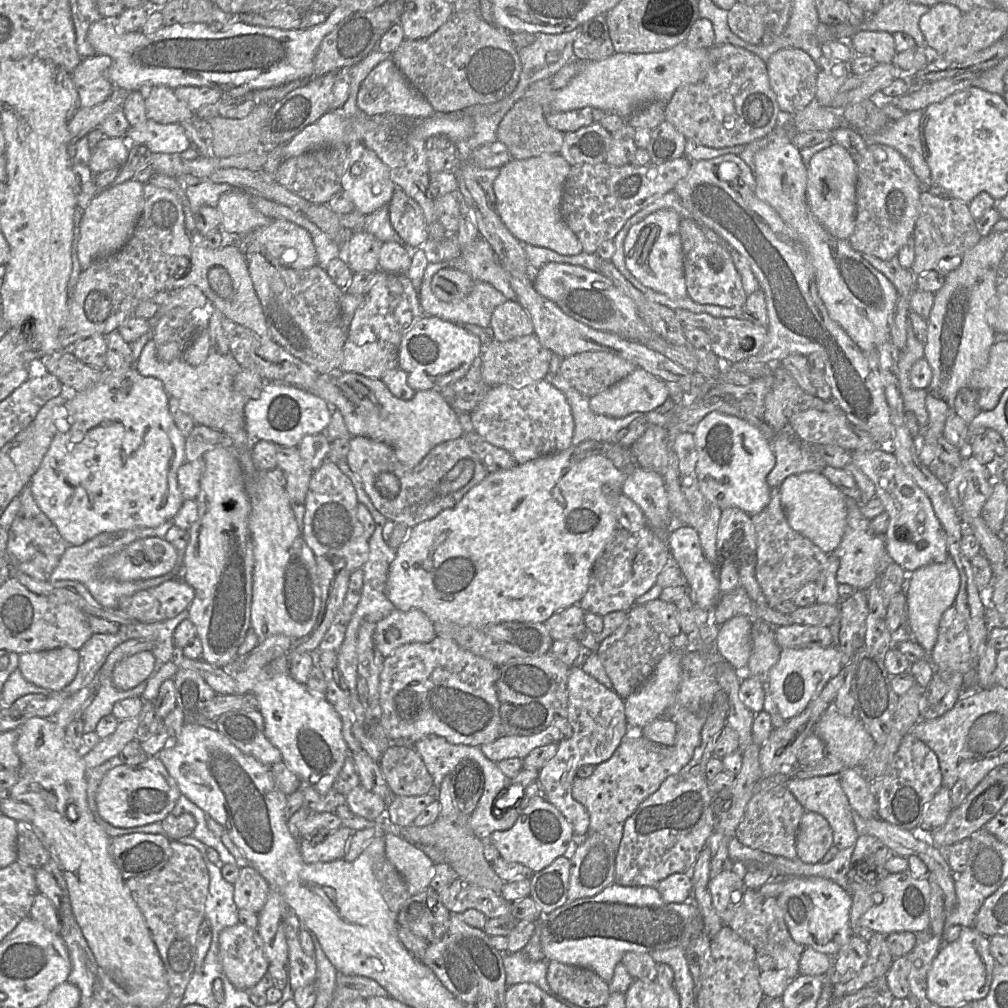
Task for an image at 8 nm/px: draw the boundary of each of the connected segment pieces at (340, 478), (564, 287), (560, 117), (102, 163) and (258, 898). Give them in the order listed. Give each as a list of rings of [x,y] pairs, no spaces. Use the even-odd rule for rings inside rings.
[[[326,459],[313,471],[304,501],[303,540],[315,557],[344,559],[350,573],[362,568],[369,555],[369,539],[357,517],[358,503],[352,482],[334,462]]]
[[[551,262],[533,273],[533,285],[567,315],[597,330],[646,344],[657,335],[640,317],[634,302],[601,273],[581,266]]]
[[[584,107],[567,112],[547,112],[545,121],[548,126],[563,133],[574,132],[593,123],[599,123],[605,113],[597,108]]]
[[[104,136],[97,146],[91,150],[90,169],[94,174],[122,167],[129,156],[130,143],[133,140],[121,137]]]
[[[243,865],[233,886],[233,897],[237,908],[259,914],[270,891],[269,884],[260,873],[251,865]]]

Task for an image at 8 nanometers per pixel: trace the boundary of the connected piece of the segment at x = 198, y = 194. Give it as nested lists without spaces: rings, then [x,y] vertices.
[[[209,179],[202,180],[197,185],[185,187],[188,202],[188,206],[185,207],[185,225],[191,236],[192,244],[200,243],[202,237],[196,229],[193,215],[204,205],[216,208],[220,196],[232,189],[234,188],[228,184],[215,183]]]

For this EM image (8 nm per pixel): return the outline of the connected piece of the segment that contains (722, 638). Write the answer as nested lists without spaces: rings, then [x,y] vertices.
[[[737,615],[720,626],[716,650],[735,670],[745,671],[751,653],[752,621]]]

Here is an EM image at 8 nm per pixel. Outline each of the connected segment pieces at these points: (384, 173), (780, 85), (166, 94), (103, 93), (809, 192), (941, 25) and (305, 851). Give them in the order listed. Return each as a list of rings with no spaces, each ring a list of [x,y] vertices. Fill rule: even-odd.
[[[353,142],[348,146],[346,167],[341,179],[341,185],[342,190],[344,190],[354,202],[355,209],[365,216],[372,214],[384,205],[388,205],[394,190],[397,188],[390,177],[389,167],[374,151],[365,147],[361,142]],[[356,163],[361,163],[365,166],[362,177],[353,174],[352,167]]]
[[[786,48],[773,53],[765,63],[770,86],[783,116],[791,115],[815,102],[817,66],[813,57],[801,49]]]
[[[165,86],[152,87],[145,92],[145,107],[148,119],[162,124],[182,123],[195,116],[195,112],[177,98],[174,90]]]
[[[96,54],[83,58],[71,73],[79,95],[80,107],[92,107],[103,103],[113,93],[115,87],[106,77],[112,63],[108,55]]]
[[[834,142],[814,154],[806,168],[806,198],[810,210],[832,236],[848,240],[856,222],[856,161],[844,147]]]
[[[945,2],[931,7],[919,20],[919,28],[932,57],[943,55],[957,38],[961,11]]]
[[[340,826],[325,835],[305,837],[300,842],[300,853],[305,863],[332,862],[344,857],[353,831]]]

